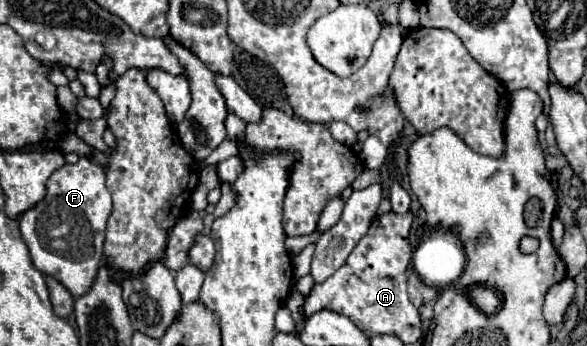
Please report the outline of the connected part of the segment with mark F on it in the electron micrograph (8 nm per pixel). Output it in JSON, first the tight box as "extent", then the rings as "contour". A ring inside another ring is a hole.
{"extent":[18,160,112,298],"contour":[[[90,160],[64,164],[50,176],[46,188],[44,200],[18,218],[20,232],[34,266],[42,274],[56,278],[70,294],[74,294],[74,298],[78,298],[92,288],[104,258],[104,230],[112,212],[110,190],[104,184],[104,170]]]}

